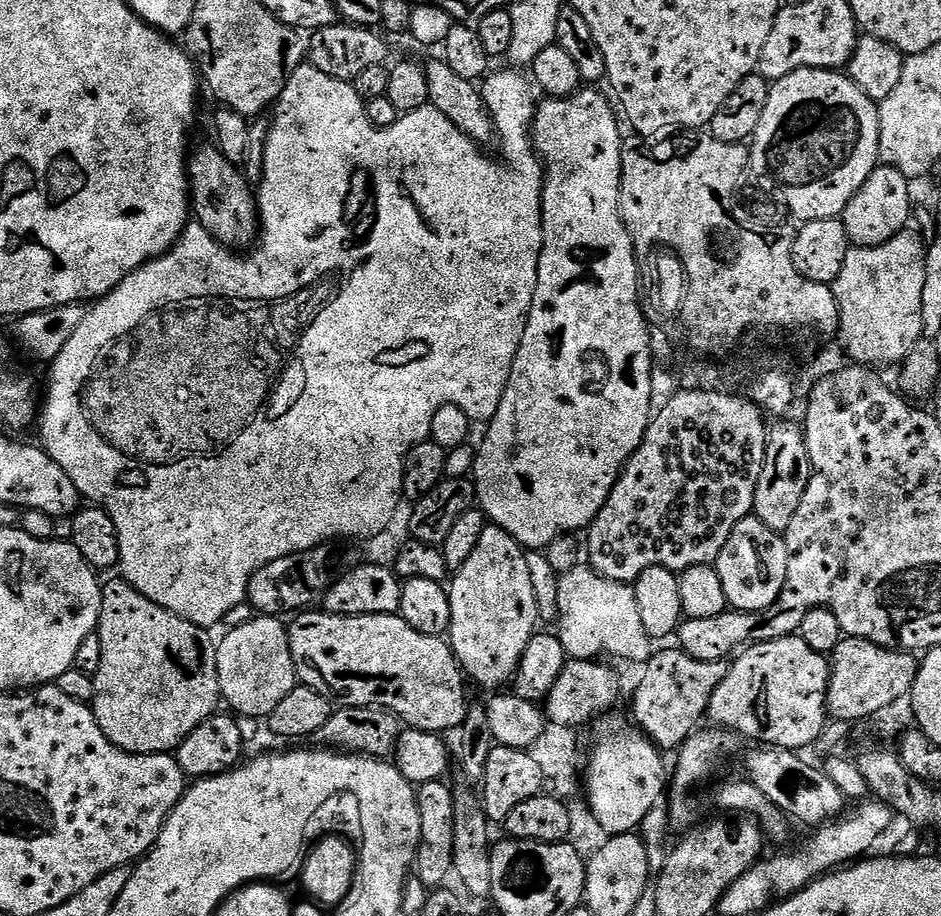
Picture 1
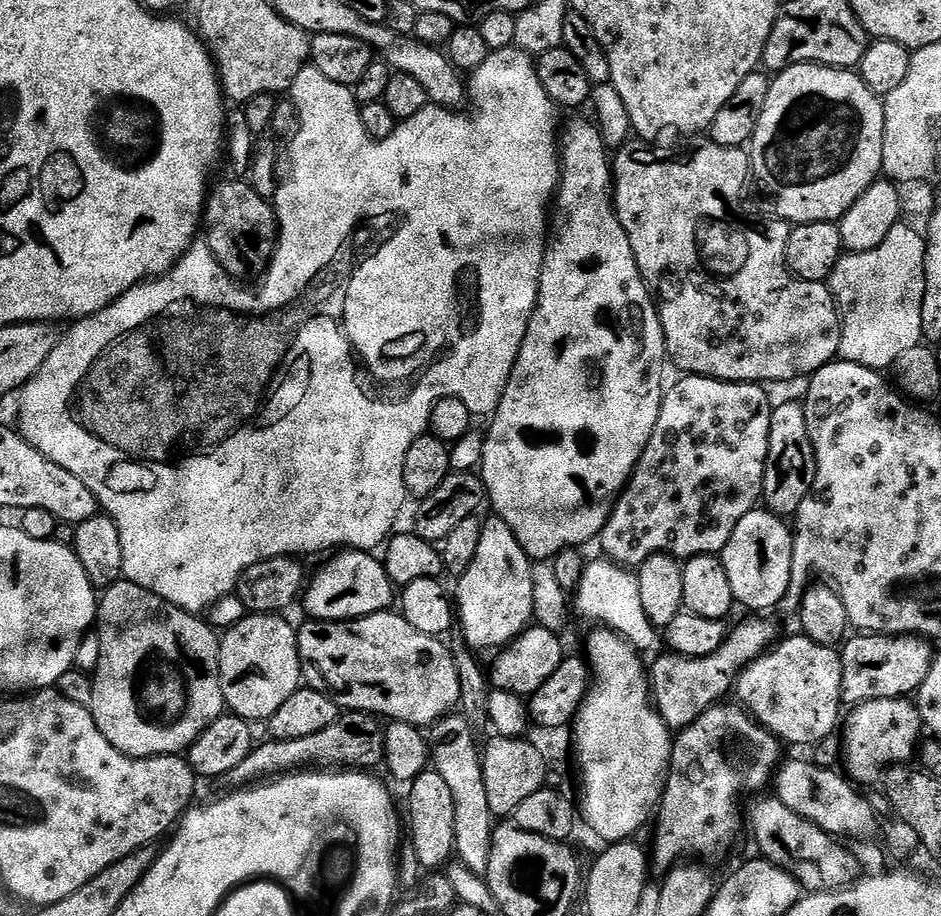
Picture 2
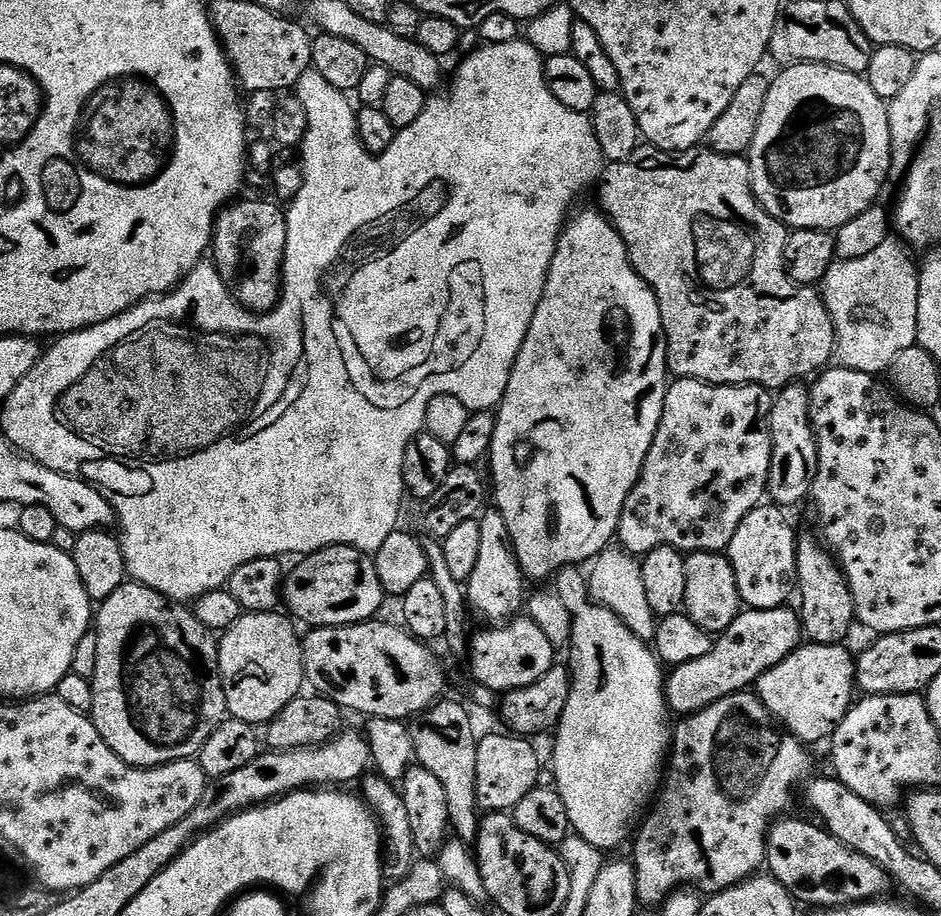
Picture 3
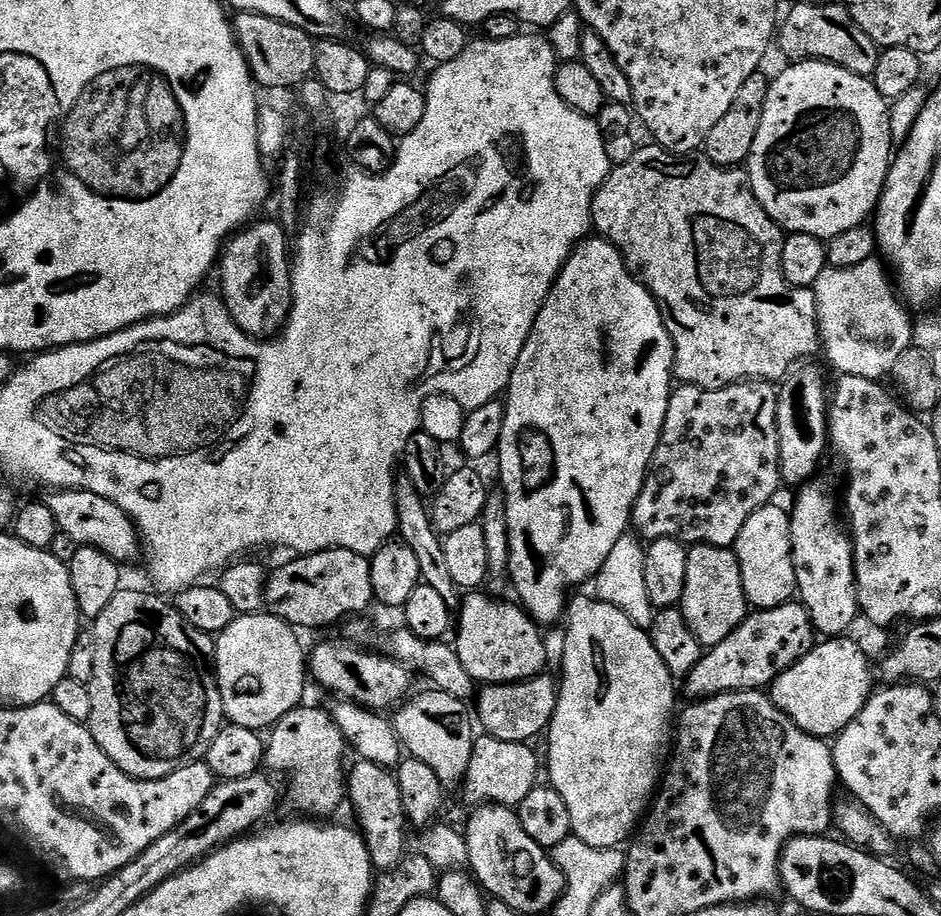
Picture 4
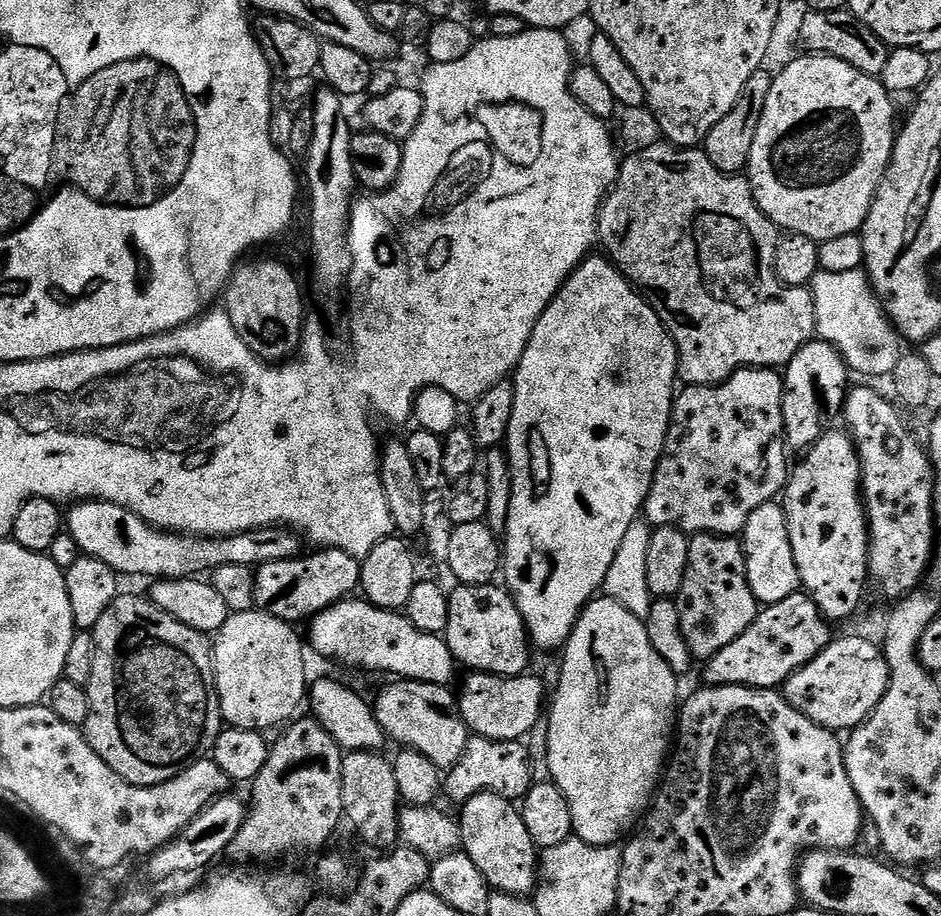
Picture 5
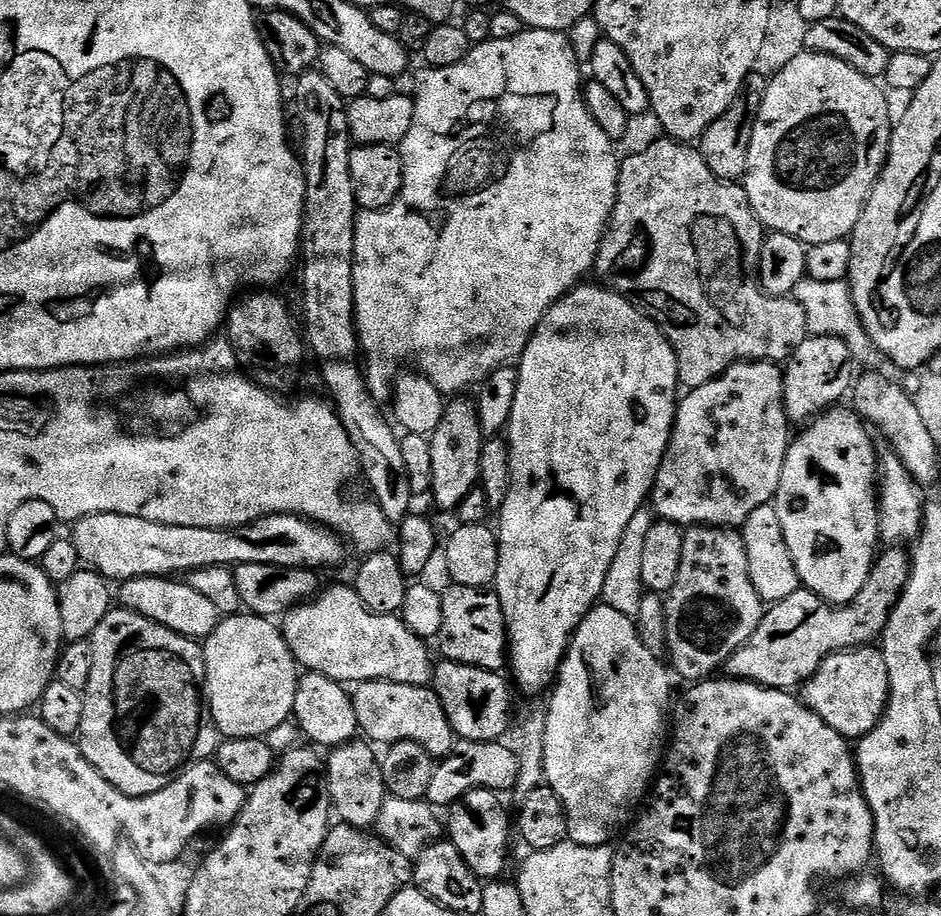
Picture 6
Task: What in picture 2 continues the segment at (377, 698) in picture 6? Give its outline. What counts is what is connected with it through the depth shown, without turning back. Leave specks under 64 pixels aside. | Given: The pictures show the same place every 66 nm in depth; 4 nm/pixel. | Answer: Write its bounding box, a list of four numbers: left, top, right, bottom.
[430,714,494,877]

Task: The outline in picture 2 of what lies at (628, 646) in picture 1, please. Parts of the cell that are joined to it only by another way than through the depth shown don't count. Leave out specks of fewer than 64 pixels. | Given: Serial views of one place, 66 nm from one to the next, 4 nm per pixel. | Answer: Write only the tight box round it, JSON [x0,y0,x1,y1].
[574,559,658,653]

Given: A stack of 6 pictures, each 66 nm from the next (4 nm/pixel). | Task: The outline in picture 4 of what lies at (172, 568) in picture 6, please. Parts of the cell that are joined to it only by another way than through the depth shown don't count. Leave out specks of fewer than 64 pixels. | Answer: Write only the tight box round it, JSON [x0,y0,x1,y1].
[46,488,142,562]

